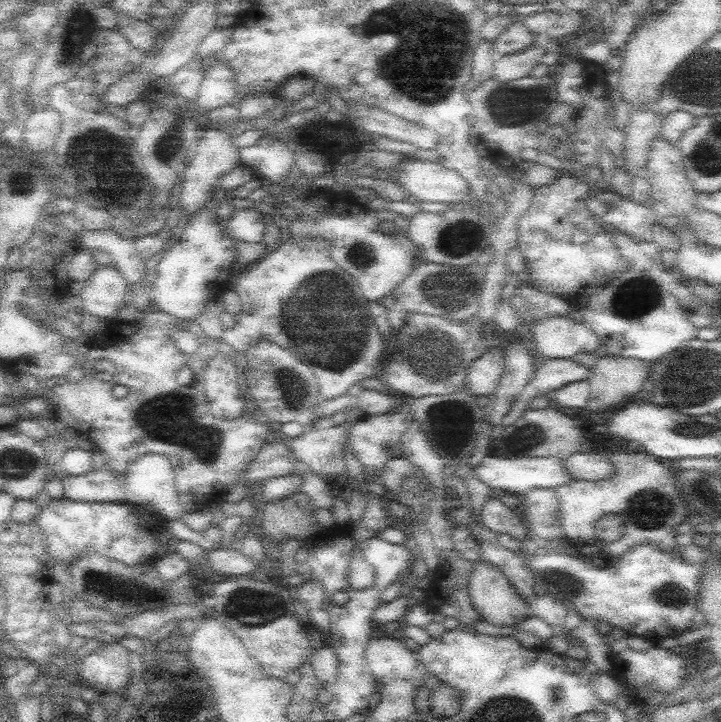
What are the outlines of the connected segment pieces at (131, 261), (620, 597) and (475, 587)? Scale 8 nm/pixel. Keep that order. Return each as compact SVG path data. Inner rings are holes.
M109 228L103 230L83 230L79 234L79 246L81 250L99 250L107 252L111 260L117 264L117 270L127 280L127 286L135 286L141 282L145 272L145 260L141 260L141 254L135 250L133 244L135 238L125 238L115 234Z
M649 544L627 550L615 568L613 566L595 568L595 566L591 566L589 560L579 560L579 558L573 558L569 554L559 554L559 552L557 554L547 552L543 546L537 548L535 554L527 554L525 550L517 550L515 554L525 560L535 582L539 582L543 588L547 588L549 594L559 596L561 602L573 602L573 606L577 608L581 618L589 616L599 624L607 622L611 626L617 626L617 628L625 630L625 636L639 636L653 644L657 644L661 638L667 638L667 636L679 638L681 632L689 630L693 616L697 614L697 584L699 584L703 566L685 564L685 562L681 562L681 556L679 558L669 556L663 550L649 546Z
M475 564L473 572L469 574L467 590L469 590L467 594L471 598L471 604L473 604L475 612L487 624L493 624L493 626L519 626L521 622L525 622L531 616L531 608L529 608L527 600L509 584L505 574L497 566Z

